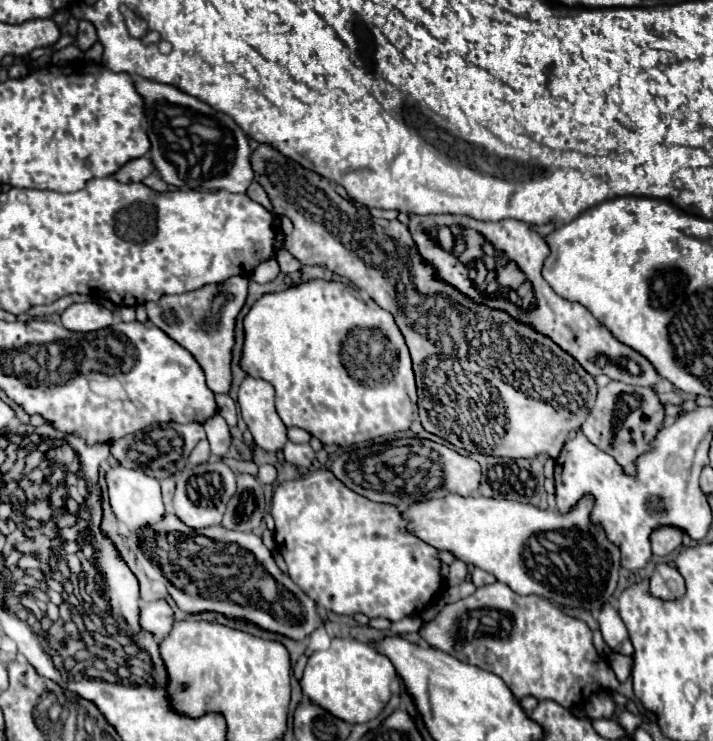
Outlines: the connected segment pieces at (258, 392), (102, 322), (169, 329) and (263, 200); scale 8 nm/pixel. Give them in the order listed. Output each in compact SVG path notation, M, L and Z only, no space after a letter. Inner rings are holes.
M246 376L238 390L238 406L254 442L266 452L278 452L288 442L286 426L274 408L274 388L266 380Z
M88 302L88 304L72 304L62 314L62 326L72 332L92 332L100 330L112 324L114 314L100 304Z
M232 276L222 284L206 284L194 292L186 292L180 296L162 296L158 302L148 302L146 312L154 326L166 332L174 342L186 348L200 368L206 374L206 386L214 394L228 394L232 374L230 374L230 360L232 360L232 346L234 346L234 322L244 306L248 294L248 278L246 276ZM172 312L172 320L166 320L166 314Z
M252 182L252 186L248 188L248 196L250 196L254 202L262 204L266 210L270 210L270 212L272 212L272 204L270 204L270 200L268 200L268 196L266 196L264 188L262 188L262 186L254 186L254 184L256 184L256 182Z

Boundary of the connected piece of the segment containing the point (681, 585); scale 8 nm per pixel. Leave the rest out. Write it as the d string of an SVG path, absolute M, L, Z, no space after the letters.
M658 564L650 576L650 594L660 600L678 600L686 594L686 582L674 566Z

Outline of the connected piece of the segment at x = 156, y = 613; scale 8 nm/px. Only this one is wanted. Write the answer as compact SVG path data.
M164 600L140 604L140 628L150 632L158 642L164 640L174 624L174 614Z

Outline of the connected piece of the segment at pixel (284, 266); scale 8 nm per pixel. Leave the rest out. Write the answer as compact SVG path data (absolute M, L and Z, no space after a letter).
M278 252L276 260L280 264L280 272L282 274L292 274L292 272L296 272L296 270L302 268L302 264L290 252Z

